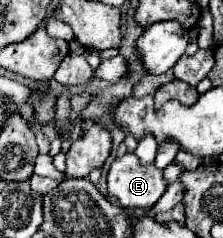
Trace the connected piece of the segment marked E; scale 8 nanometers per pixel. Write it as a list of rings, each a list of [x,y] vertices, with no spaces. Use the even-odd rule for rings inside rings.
[[[125,153],[113,161],[107,183],[109,195],[115,197],[121,207],[139,211],[153,207],[167,189],[163,171],[157,169],[155,163],[141,165],[135,153]]]

